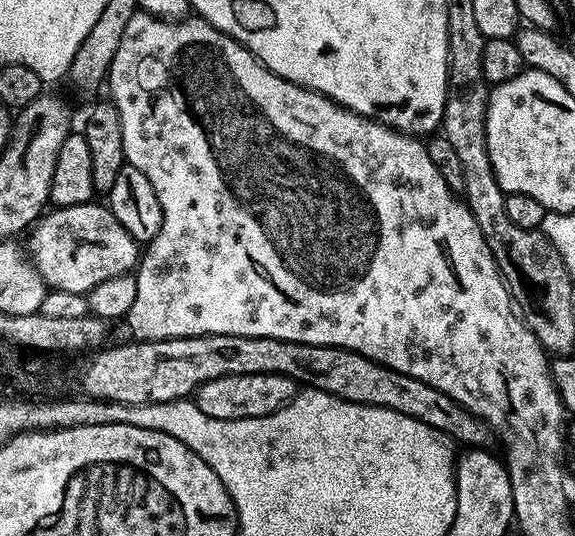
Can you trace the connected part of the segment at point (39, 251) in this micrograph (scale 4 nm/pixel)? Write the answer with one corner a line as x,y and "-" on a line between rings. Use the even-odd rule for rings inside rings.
98,203
57,207
41,215
31,228
26,250
30,262
51,290
87,296
89,291
102,285
102,281
127,275
137,266
136,240
122,229
107,206
100,204
99,207

